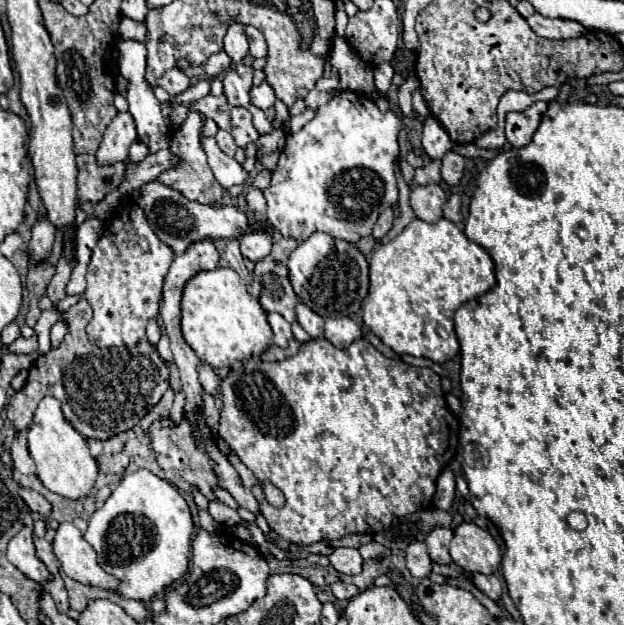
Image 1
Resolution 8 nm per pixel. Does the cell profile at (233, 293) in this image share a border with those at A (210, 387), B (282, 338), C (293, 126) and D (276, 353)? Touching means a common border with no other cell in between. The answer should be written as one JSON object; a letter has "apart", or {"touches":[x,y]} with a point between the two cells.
{"A":{"touches":[208,364]},"B":{"touches":[270,327]},"C":"apart","D":{"touches":[264,350]}}

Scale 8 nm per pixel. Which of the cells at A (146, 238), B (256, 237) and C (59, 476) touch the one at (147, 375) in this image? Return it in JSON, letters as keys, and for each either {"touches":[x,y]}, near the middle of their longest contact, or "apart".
{"A":{"touches":[86,330]},"B":"apart","C":{"touches":[62,412]}}

